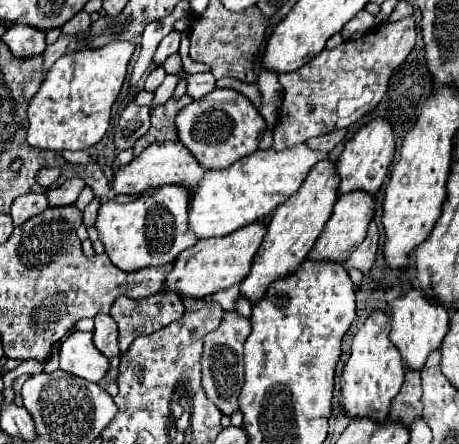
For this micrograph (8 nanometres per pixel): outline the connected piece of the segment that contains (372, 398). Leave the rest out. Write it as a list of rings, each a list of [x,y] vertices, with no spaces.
[[[376,310],[358,330],[350,346],[350,358],[342,368],[342,408],[346,418],[372,418],[384,422],[390,412],[390,402],[404,384],[406,368],[400,360],[400,352],[388,338],[390,320],[384,312]]]

